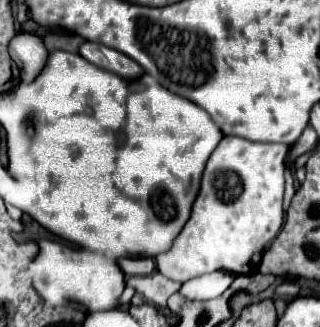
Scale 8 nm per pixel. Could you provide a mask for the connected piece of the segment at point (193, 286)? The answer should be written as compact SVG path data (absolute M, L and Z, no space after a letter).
M217 271L211 275L203 275L197 279L191 279L181 285L181 295L187 299L215 299L219 297L231 283L235 275L227 271Z

